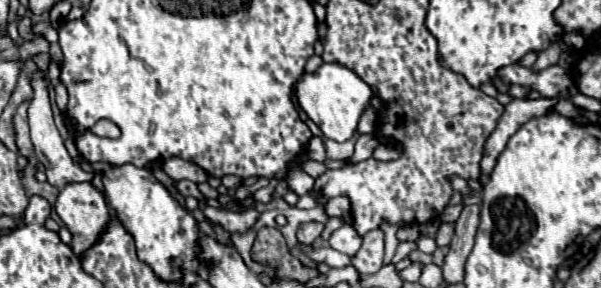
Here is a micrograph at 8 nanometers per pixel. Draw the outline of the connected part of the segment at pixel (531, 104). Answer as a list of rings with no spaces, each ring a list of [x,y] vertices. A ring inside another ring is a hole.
[[[540,97],[536,101],[530,101],[530,99],[512,99],[506,107],[504,107],[504,113],[502,113],[502,119],[498,119],[498,127],[494,129],[494,135],[490,135],[490,139],[486,139],[486,155],[482,157],[482,175],[478,177],[478,181],[482,185],[486,185],[494,165],[496,165],[496,159],[498,155],[504,151],[508,139],[526,123],[530,121],[532,117],[540,117],[548,111],[554,109],[554,103],[558,99],[546,99],[546,97]]]

